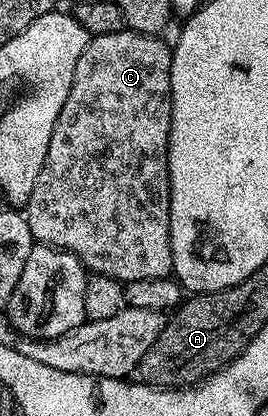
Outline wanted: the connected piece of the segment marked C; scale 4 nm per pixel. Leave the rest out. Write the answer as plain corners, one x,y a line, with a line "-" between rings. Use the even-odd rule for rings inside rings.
130,30
88,39
81,58
77,58
77,70
73,70
73,86
69,86
69,98
65,98
65,106
61,106
61,114
57,114
57,126
53,126
53,138
49,138
45,166
41,166
41,174
37,174
37,186
33,186
33,194
25,205
32,241
71,252
82,262
88,273
96,276
108,276
126,282
141,278
165,278
173,272
173,246
169,238
172,49
168,45
166,48
161,41
159,36
142,36
140,32

